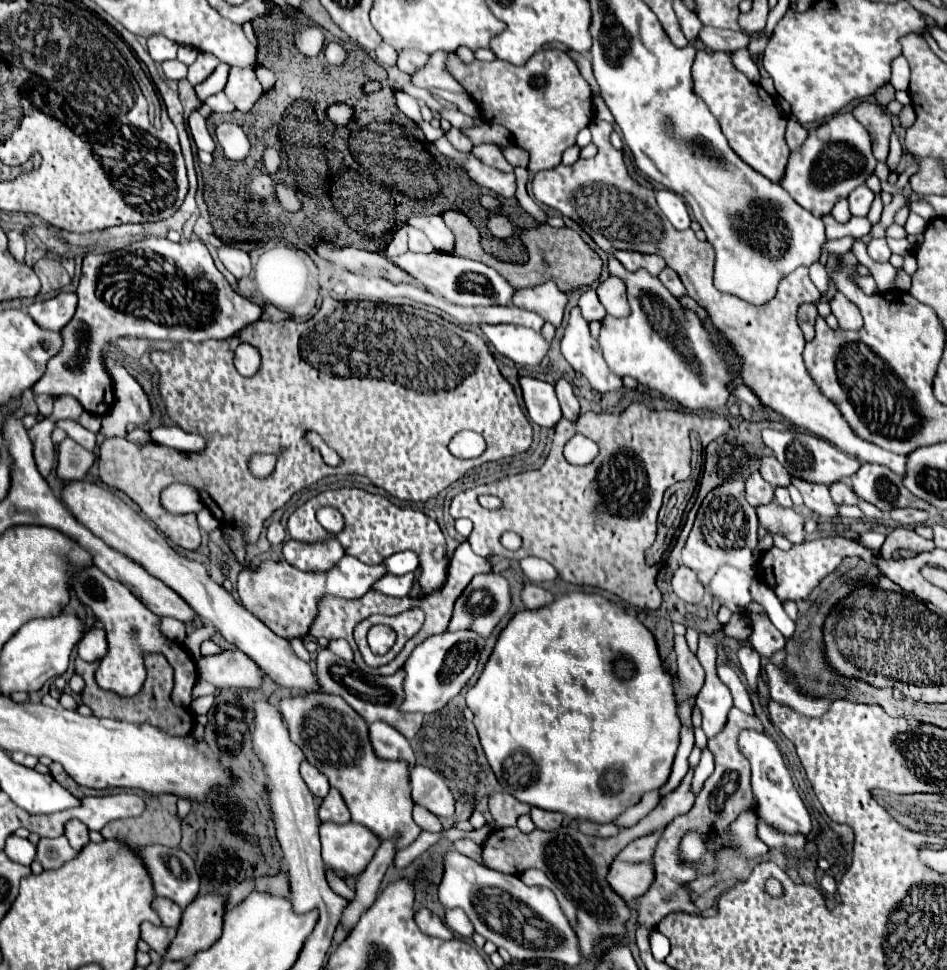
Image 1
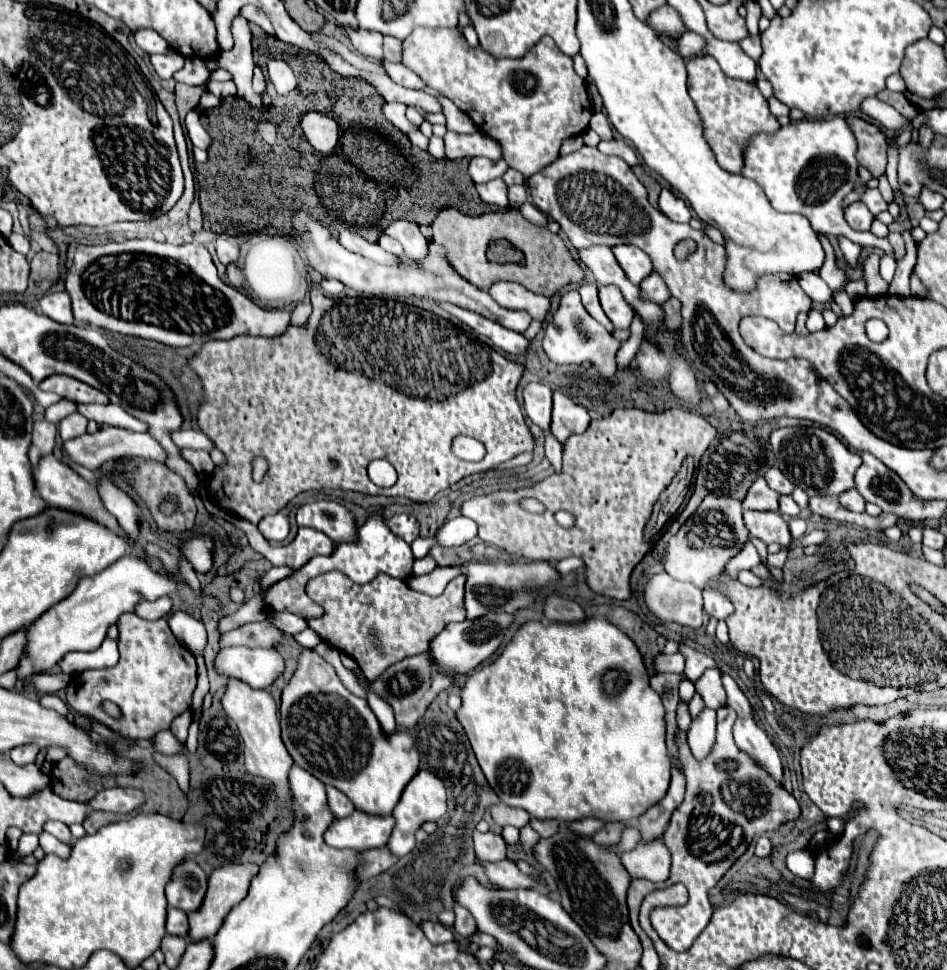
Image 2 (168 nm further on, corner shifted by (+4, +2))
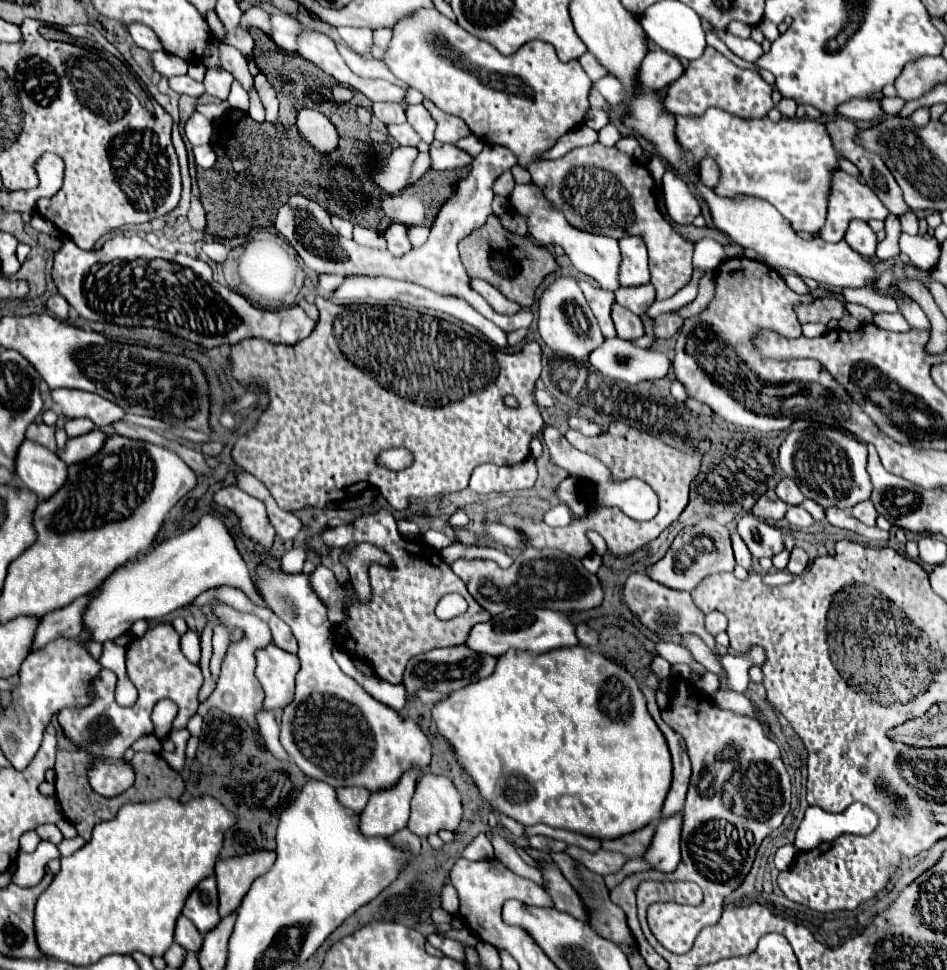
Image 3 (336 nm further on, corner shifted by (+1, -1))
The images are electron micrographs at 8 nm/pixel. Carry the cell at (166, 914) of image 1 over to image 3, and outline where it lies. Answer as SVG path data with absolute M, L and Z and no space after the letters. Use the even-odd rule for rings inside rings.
M181 915L181 917L177 919L177 925L175 925L175 941L177 941L183 949L197 953L197 949L201 949L203 935L197 931L197 927L195 927L187 917Z

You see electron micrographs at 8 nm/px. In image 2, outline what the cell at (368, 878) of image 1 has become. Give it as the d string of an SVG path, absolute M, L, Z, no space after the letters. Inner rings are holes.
M420 770L410 780L410 784L404 788L402 798L392 814L396 818L396 826L392 830L388 846L396 856L406 856L416 844L416 840L414 840L416 830L422 828L424 822L436 822L438 818L442 818L442 814L446 814L446 788L442 786L442 780L428 770Z

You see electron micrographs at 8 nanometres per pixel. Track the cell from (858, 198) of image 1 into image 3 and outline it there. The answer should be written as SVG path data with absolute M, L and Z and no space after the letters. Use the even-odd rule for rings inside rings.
M855 219L849 223L847 233L845 233L845 241L849 243L849 247L857 253L861 253L863 257L873 257L875 255L875 245L877 245L877 235L875 231L861 219Z

